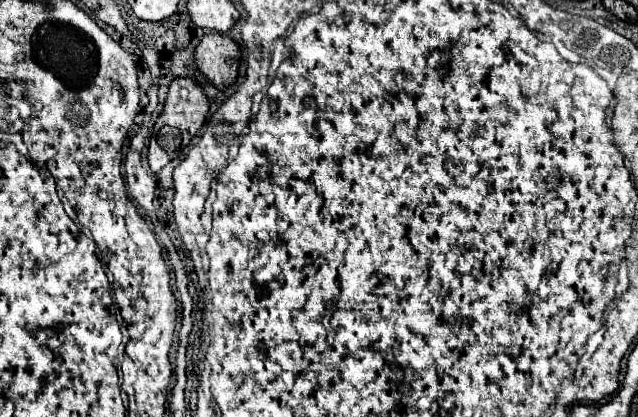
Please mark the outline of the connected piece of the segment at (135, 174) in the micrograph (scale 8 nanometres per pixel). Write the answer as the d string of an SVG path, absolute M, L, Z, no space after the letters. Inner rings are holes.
M128 149L126 159L124 159L124 167L126 167L126 183L128 183L128 191L130 195L136 199L136 203L146 211L146 215L150 219L154 219L154 177L142 167L142 157L138 151Z

